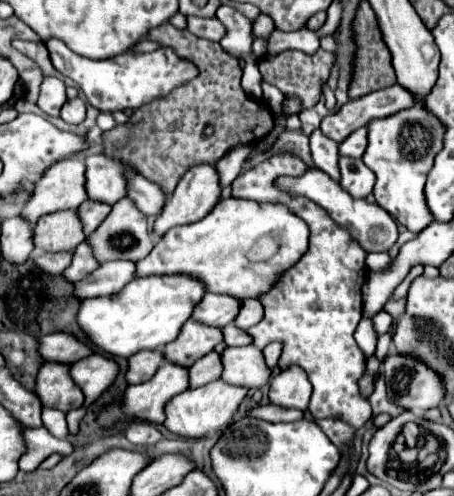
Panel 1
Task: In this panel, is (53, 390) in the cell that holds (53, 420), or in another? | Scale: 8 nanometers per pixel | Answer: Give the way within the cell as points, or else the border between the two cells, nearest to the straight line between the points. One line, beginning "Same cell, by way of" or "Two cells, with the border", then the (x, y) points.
Two cells, with the border (43, 408), (57, 409), (63, 411), (66, 414)

